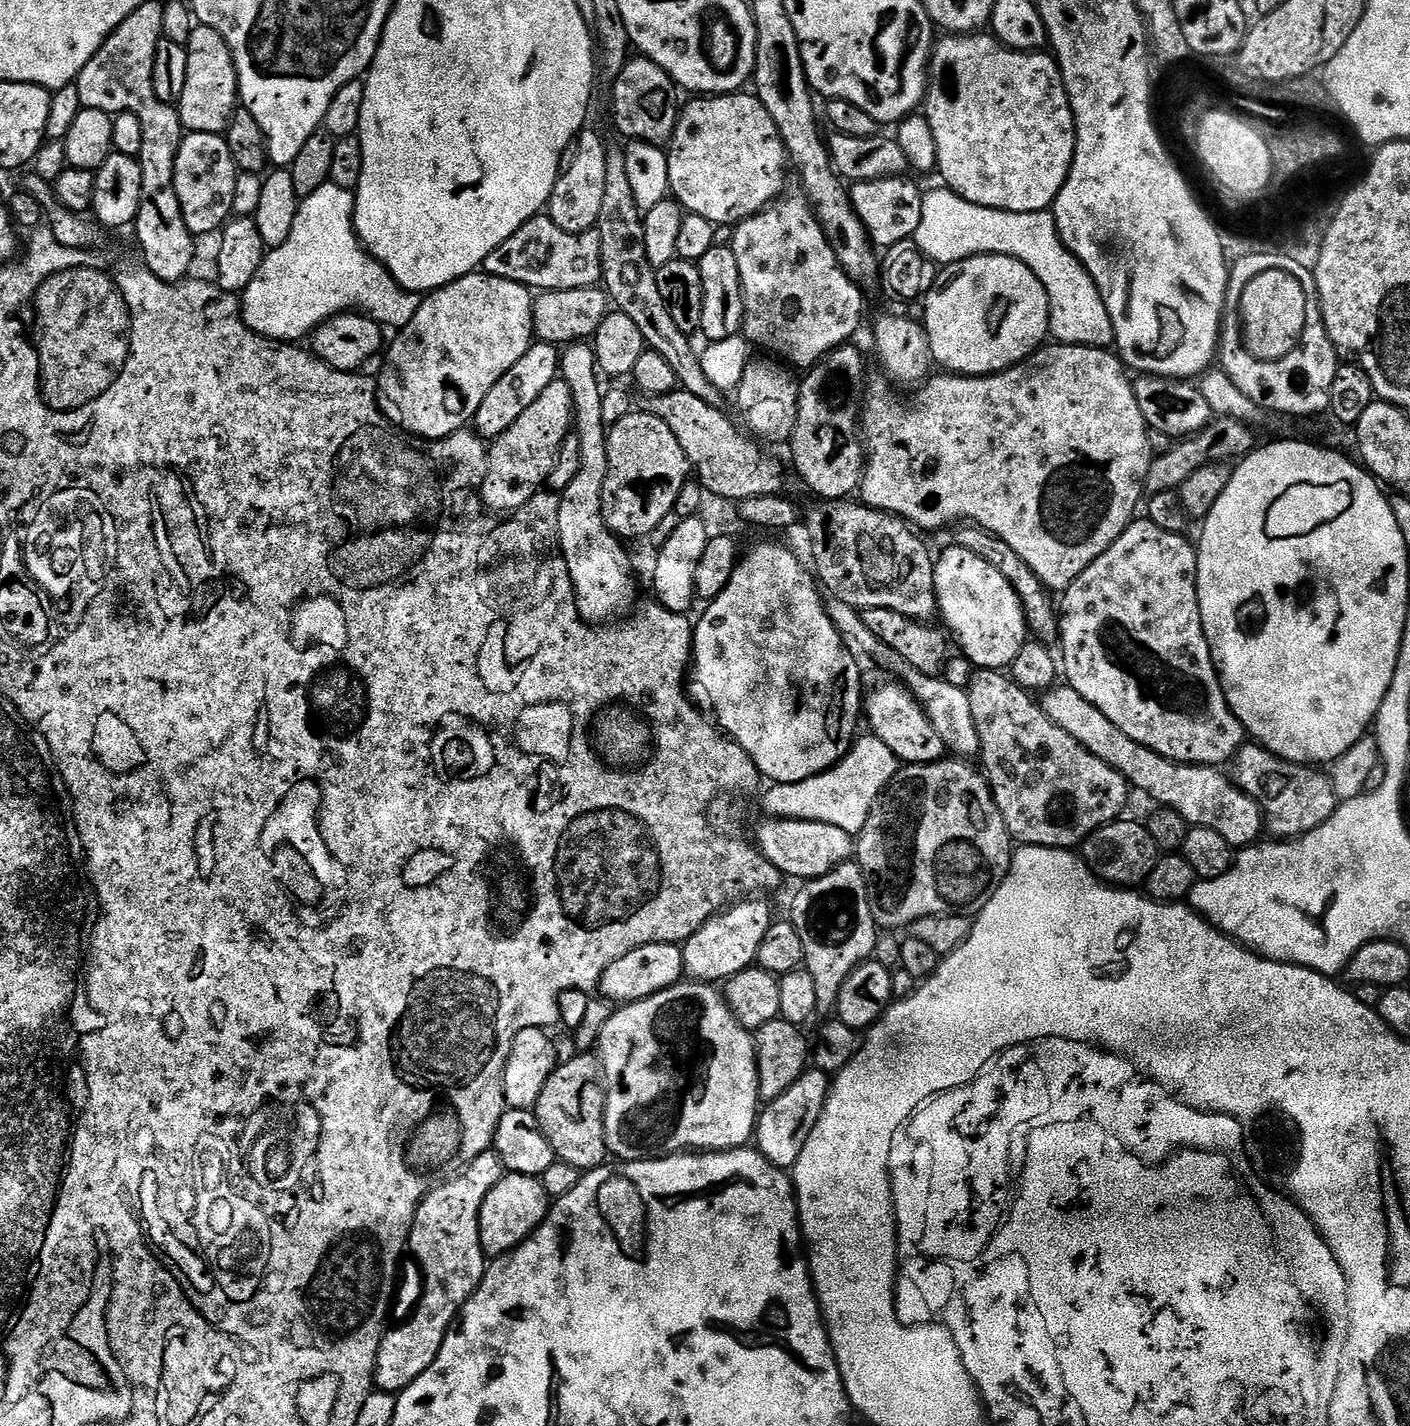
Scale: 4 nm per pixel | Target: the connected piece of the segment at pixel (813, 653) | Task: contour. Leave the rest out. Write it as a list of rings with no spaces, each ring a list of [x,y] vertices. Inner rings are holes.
[[[780,544],[754,545],[745,556],[743,553],[737,559],[736,568],[726,582],[726,586],[720,590],[718,598],[707,601],[705,608],[708,609],[701,614],[700,621],[698,619],[695,621],[692,634],[691,659],[694,664],[696,660],[696,680],[700,683],[701,690],[708,695],[708,700],[712,703],[717,718],[720,719],[719,727],[735,740],[738,746],[742,746],[742,750],[746,750],[746,754],[756,764],[757,773],[761,777],[769,776],[769,781],[777,784],[800,782],[834,767],[852,747],[858,732],[856,723],[859,720],[861,723],[862,720],[861,661],[845,648],[834,622],[830,622],[828,617],[825,597],[820,597],[821,589],[818,587],[817,577],[813,575],[805,561],[804,564],[790,549],[783,548]]]

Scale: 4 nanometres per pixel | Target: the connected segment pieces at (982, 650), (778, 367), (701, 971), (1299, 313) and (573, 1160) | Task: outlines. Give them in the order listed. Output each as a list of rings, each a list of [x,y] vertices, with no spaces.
[[[951,547],[946,549],[941,556],[937,555],[934,560],[936,565],[934,586],[936,587],[936,606],[939,619],[945,620],[943,623],[950,633],[951,639],[955,643],[956,640],[960,643],[959,651],[977,669],[1008,670],[1030,636],[1022,602],[1018,598],[1018,594],[1014,594],[1014,586],[1010,586],[1010,582],[1006,582],[1006,578],[1002,578],[1002,574],[998,574],[998,570],[994,570],[994,566],[990,566],[990,562],[978,558],[978,554],[972,548]]]
[[[776,358],[764,359],[768,360],[749,359],[742,374],[742,383],[735,389],[734,396],[740,403],[740,412],[744,415],[745,422],[748,423],[747,431],[753,437],[761,441],[769,440],[772,444],[780,444],[783,440],[785,443],[791,441],[792,430],[796,425],[796,403],[800,385],[797,377],[792,377],[791,367],[785,366]]]
[[[764,898],[737,899],[731,906],[717,912],[715,916],[711,916],[689,940],[683,941],[684,976],[692,982],[727,982],[734,974],[753,967],[757,963],[762,942],[768,931],[772,929],[773,923],[774,915],[772,916]]]
[[[1280,269],[1256,276],[1242,292],[1239,307],[1247,350],[1262,361],[1278,361],[1300,344],[1306,324],[1306,294],[1296,277]]]
[[[595,1055],[576,1056],[573,1060],[561,1063],[542,1086],[542,1094],[538,1098],[534,1109],[537,1125],[544,1137],[550,1142],[557,1160],[570,1162],[570,1166],[581,1170],[599,1168],[605,1163],[604,1156],[609,1155],[604,1137],[604,1098],[606,1095],[606,1084],[602,1079],[602,1065]]]

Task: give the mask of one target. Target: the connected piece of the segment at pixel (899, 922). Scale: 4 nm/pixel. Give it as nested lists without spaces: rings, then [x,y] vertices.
[[[959,758],[935,760],[929,764],[904,764],[898,768],[896,776],[881,790],[880,796],[874,802],[866,824],[860,828],[855,837],[854,860],[860,865],[864,881],[868,883],[868,897],[872,903],[872,913],[881,929],[900,930],[896,928],[904,927],[907,929],[926,916],[949,916],[952,913],[966,916],[980,912],[1006,878],[1008,867],[1012,864],[1014,841],[1006,830],[1006,822],[994,802],[992,788],[987,779],[977,769],[976,773],[971,766],[972,764],[967,759]]]

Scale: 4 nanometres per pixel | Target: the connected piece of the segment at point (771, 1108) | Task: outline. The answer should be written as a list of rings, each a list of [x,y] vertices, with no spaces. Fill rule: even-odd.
[[[812,1066],[805,1070],[789,1089],[773,1100],[767,1101],[759,1109],[754,1144],[773,1166],[785,1170],[795,1168],[802,1154],[802,1146],[806,1146],[806,1138],[810,1138],[810,1130],[814,1130],[822,1114],[829,1087],[829,1073]]]

